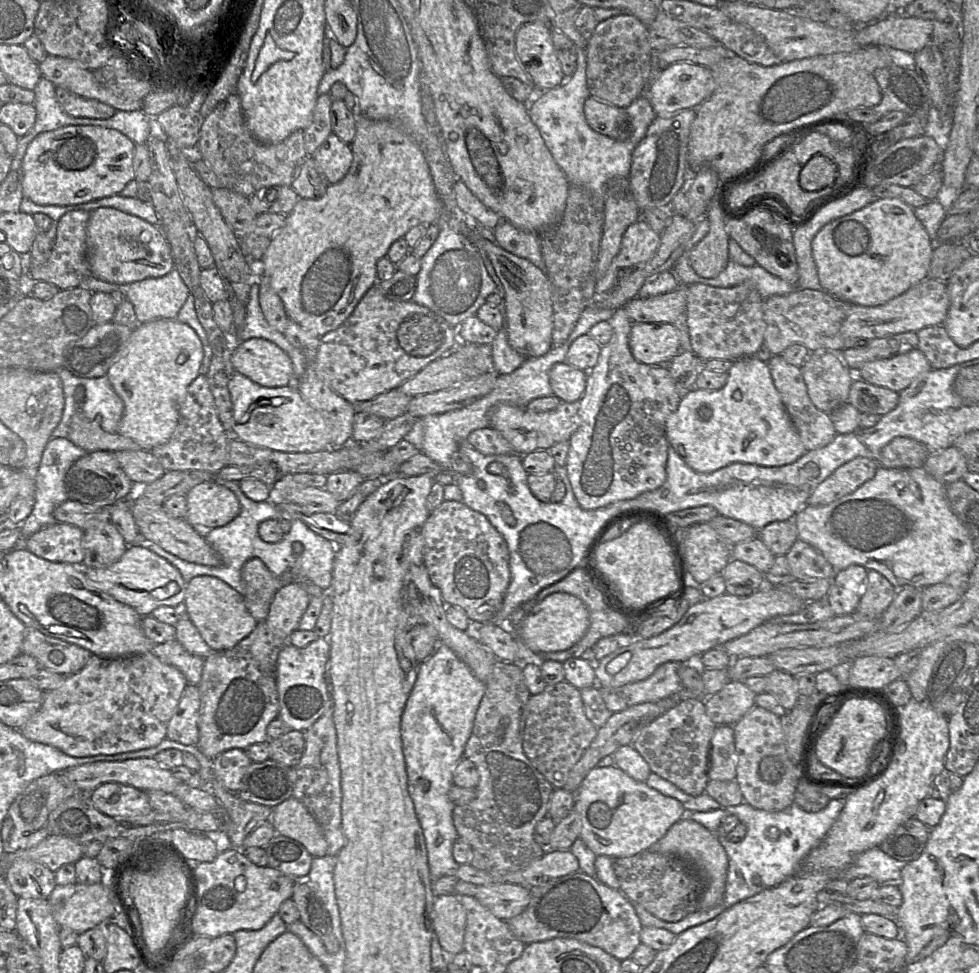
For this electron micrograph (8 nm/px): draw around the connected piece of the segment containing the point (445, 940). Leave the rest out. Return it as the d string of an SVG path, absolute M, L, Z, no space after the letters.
M455 894L435 897L432 910L433 931L448 956L464 950L466 912Z

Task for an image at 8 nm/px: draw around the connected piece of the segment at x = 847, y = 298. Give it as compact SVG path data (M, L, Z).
M875 199L866 207L825 225L812 241L812 255L824 292L842 301L875 307L903 294L928 277L934 244L913 208L900 199Z

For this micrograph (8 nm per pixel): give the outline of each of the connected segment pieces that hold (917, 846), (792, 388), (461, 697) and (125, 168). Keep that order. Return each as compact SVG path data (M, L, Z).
M913 817L899 826L878 847L888 856L909 863L922 854L930 832L930 827Z
M772 356L768 367L781 400L797 430L806 451L812 451L829 444L837 435L831 415L817 409L812 403L801 369L785 361L782 356Z
M446 645L435 655L420 662L417 677L401 717L401 739L408 778L408 792L413 801L416 816L423 832L431 881L443 876L455 875L459 865L452 855L453 844L458 837L454 822L455 804L448 792L453 786L453 772L463 758L466 743L471 736L476 712L486 691L486 683L480 681L470 668Z
M68 125L36 136L23 158L23 196L43 206L68 206L118 195L135 178L135 144L115 129Z

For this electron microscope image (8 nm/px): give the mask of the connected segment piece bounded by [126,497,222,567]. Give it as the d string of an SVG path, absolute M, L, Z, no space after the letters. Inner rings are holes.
M130 497L126 501L129 503L141 539L157 544L165 551L187 562L213 567L222 565L220 555L205 540L202 532L198 531L184 518L170 517L164 511L162 505L153 504L140 497Z

